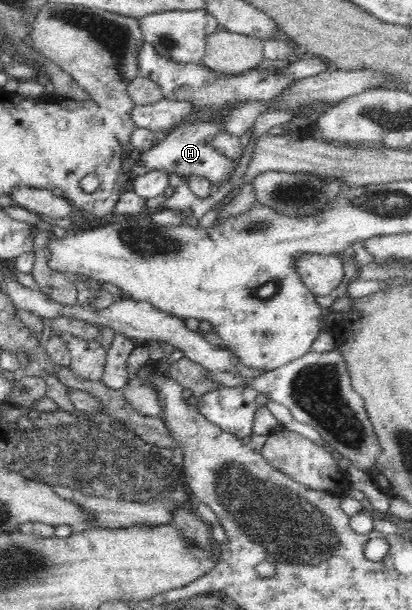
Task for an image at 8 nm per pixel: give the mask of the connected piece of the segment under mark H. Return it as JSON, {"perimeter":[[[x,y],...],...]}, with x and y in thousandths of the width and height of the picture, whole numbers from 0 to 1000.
{"perimeter":[[[359,69],[335,72],[330,79],[330,97],[337,121],[364,128],[391,139],[400,162],[422,166],[449,166],[466,174],[466,187],[456,198],[417,213],[396,230],[376,236],[364,246],[345,248],[337,269],[350,269],[354,279],[386,277],[405,285],[432,285],[434,289],[490,289],[515,302],[556,297],[575,269],[546,251],[536,251],[522,238],[517,226],[551,216],[546,208],[546,187],[575,174],[600,172],[600,167],[631,167],[641,174],[658,174],[655,180],[701,182],[711,192],[731,190],[740,184],[765,184],[784,190],[794,180],[803,180],[816,167],[789,167],[774,162],[745,162],[699,180],[694,174],[675,174],[675,162],[687,161],[706,141],[716,141],[728,128],[692,125],[687,111],[624,111],[604,113],[587,120],[551,121],[529,120],[502,107],[483,103],[430,102],[425,97],[405,95],[381,85],[371,74]]]}

